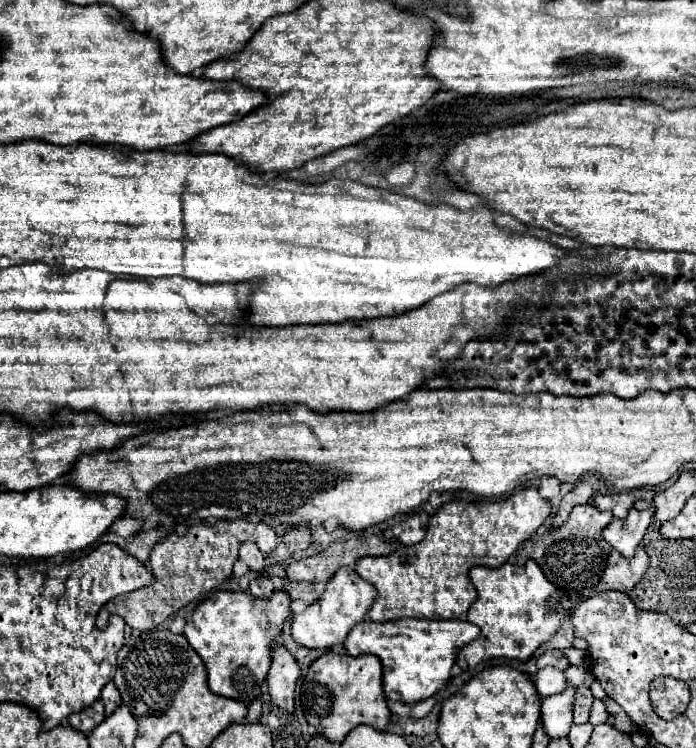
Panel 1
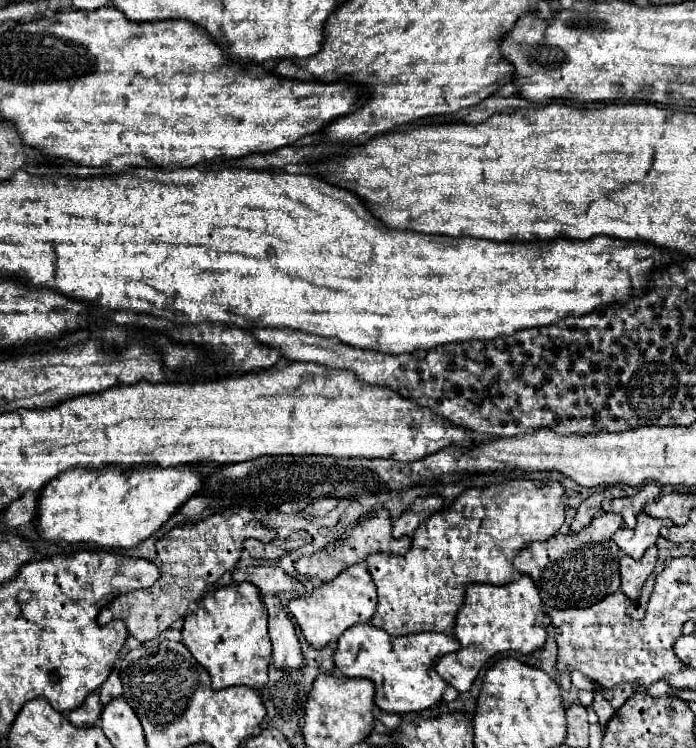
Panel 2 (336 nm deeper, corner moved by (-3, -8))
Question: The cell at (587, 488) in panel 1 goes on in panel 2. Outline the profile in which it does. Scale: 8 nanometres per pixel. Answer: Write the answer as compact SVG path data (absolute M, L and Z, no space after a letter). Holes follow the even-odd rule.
M597 492L597 494L591 494L587 500L581 502L581 506L577 508L577 514L571 522L571 532L579 532L583 530L585 526L589 526L589 522L597 516L597 510L601 508L601 502L605 500L607 494L603 492Z

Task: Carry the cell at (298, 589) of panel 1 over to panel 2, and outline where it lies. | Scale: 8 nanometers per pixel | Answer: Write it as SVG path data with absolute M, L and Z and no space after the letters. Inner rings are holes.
M253 566L253 568L245 568L241 570L247 574L247 582L255 584L261 594L283 594L283 592L291 592L295 596L303 596L305 594L305 586L301 580L285 574L281 568L275 566Z

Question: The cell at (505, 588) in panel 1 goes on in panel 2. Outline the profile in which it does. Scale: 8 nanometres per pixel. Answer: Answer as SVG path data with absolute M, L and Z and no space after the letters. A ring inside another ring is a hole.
M527 574L521 578L503 584L469 584L465 594L465 604L457 614L455 622L455 638L461 648L455 654L447 654L439 660L437 672L439 676L457 688L457 692L467 692L477 678L481 666L499 652L519 652L533 654L541 650L547 640L545 624L543 624L543 602L539 598L539 590Z

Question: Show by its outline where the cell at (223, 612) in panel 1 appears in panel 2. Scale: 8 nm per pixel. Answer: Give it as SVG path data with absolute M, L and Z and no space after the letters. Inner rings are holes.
M231 584L207 594L197 604L197 610L185 616L181 636L181 642L193 652L193 658L211 674L215 690L229 686L261 690L267 684L271 640L267 634L267 608L255 584Z

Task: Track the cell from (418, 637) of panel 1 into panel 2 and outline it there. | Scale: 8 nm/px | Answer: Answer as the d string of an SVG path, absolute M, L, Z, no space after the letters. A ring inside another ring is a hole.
M357 624L347 628L339 636L339 646L335 650L335 666L345 676L369 678L375 682L375 704L393 714L421 712L437 706L441 702L447 684L435 672L441 656L457 652L459 642L455 636L441 632L423 632L407 636L391 636L371 624Z

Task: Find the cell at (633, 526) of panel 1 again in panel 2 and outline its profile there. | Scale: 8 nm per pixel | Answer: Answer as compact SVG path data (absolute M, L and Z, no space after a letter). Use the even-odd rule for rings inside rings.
M639 514L637 526L633 530L619 528L613 534L613 542L625 554L629 554L633 560L641 560L645 550L657 542L659 530L663 526L673 526L673 522L667 520L667 518L653 518L653 516L647 516L647 514Z

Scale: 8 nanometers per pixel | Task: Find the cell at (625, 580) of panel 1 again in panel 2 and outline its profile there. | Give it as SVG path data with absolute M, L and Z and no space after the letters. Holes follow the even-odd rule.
M651 546L641 560L633 560L631 556L623 556L619 560L621 564L621 592L635 600L641 590L643 590L643 584L645 580L649 578L649 574L653 572L655 568L655 562L657 562L657 548Z

